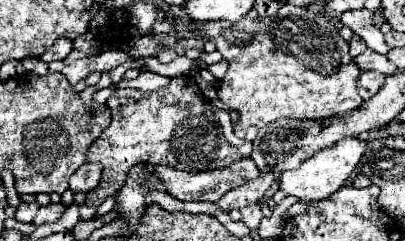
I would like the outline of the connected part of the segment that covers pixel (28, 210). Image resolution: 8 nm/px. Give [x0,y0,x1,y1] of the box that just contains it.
[16,201,40,223]

